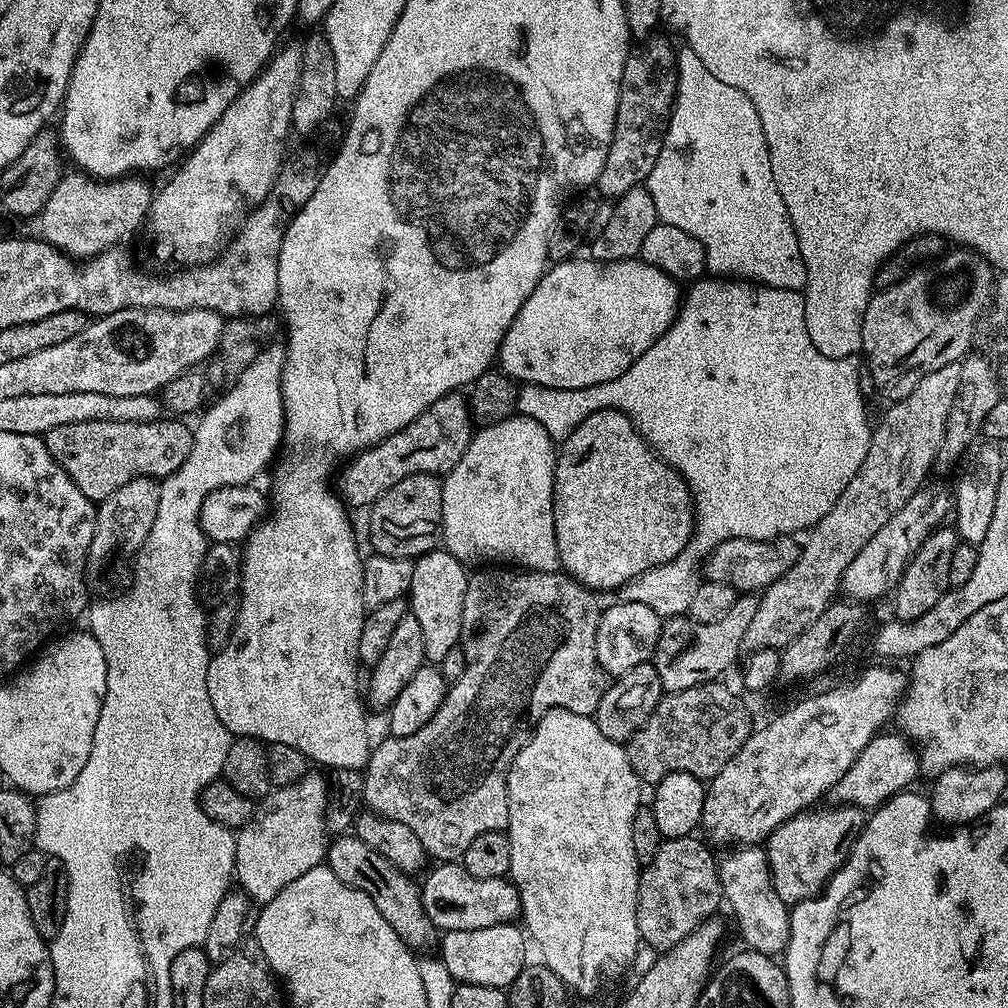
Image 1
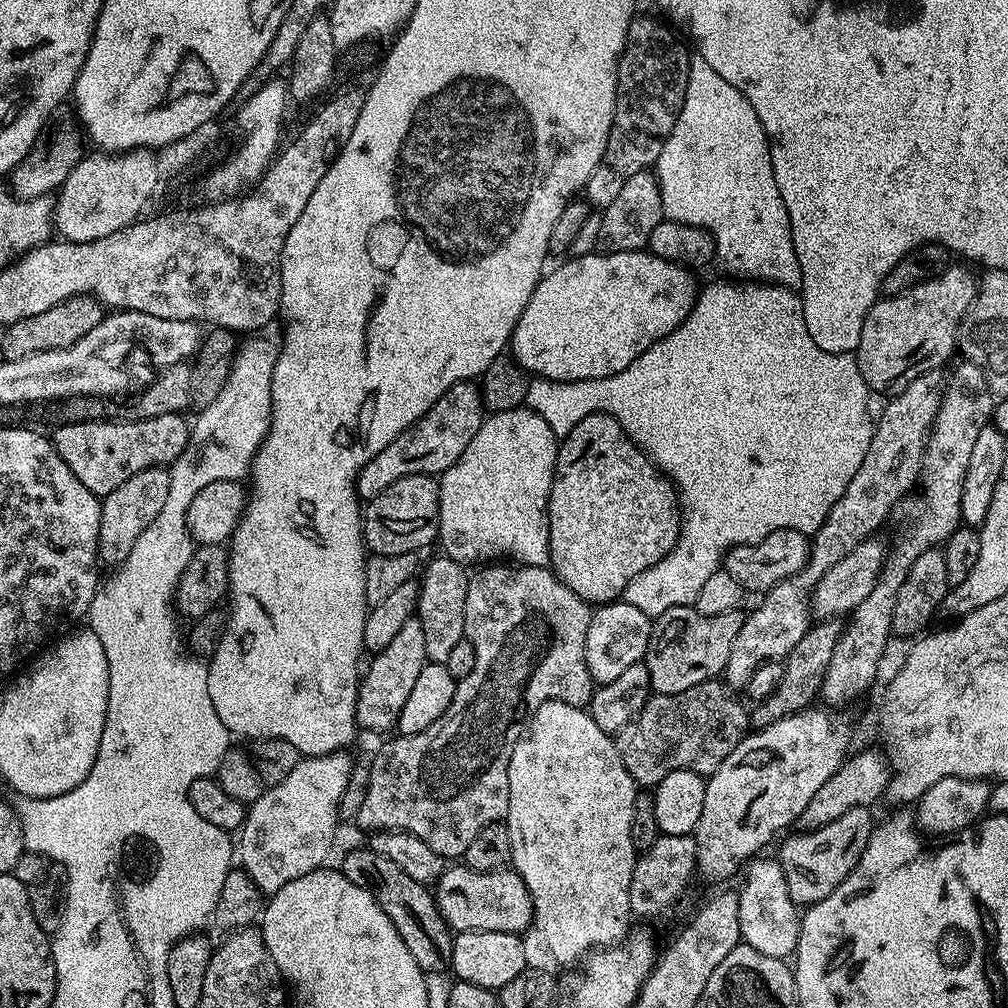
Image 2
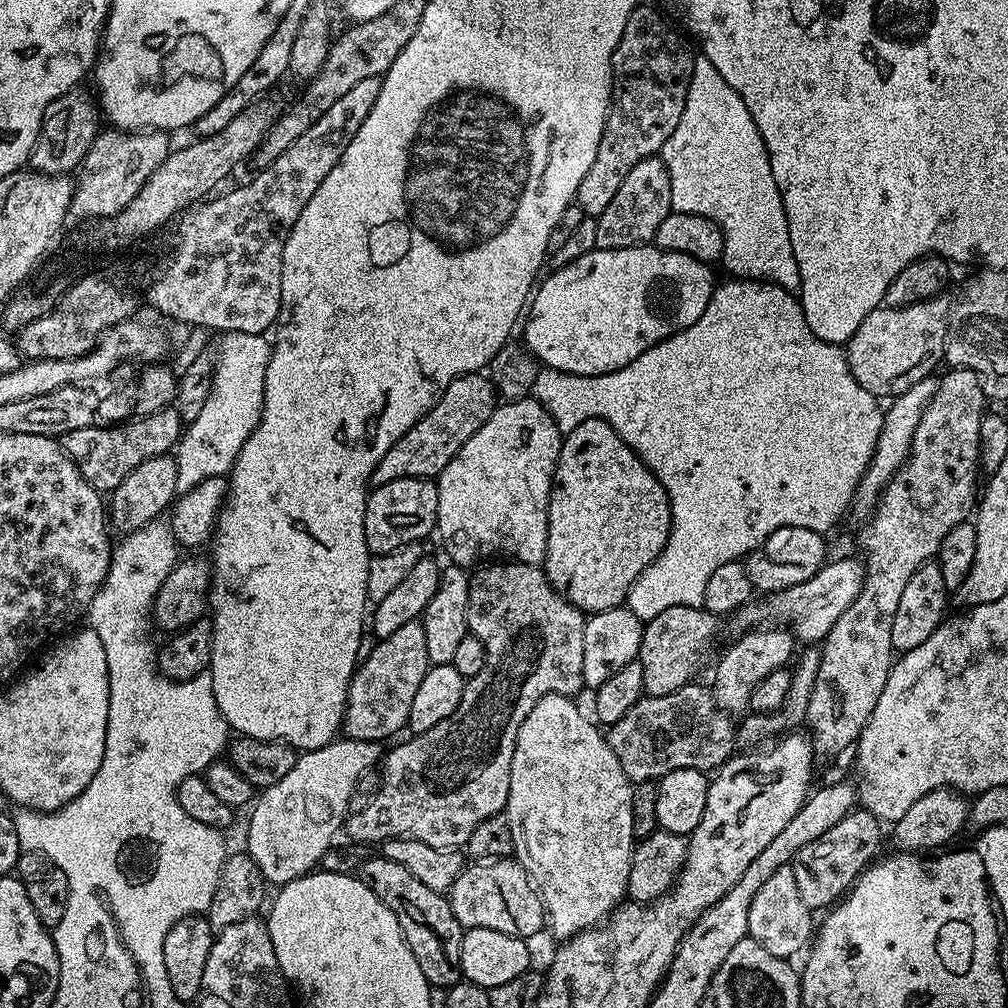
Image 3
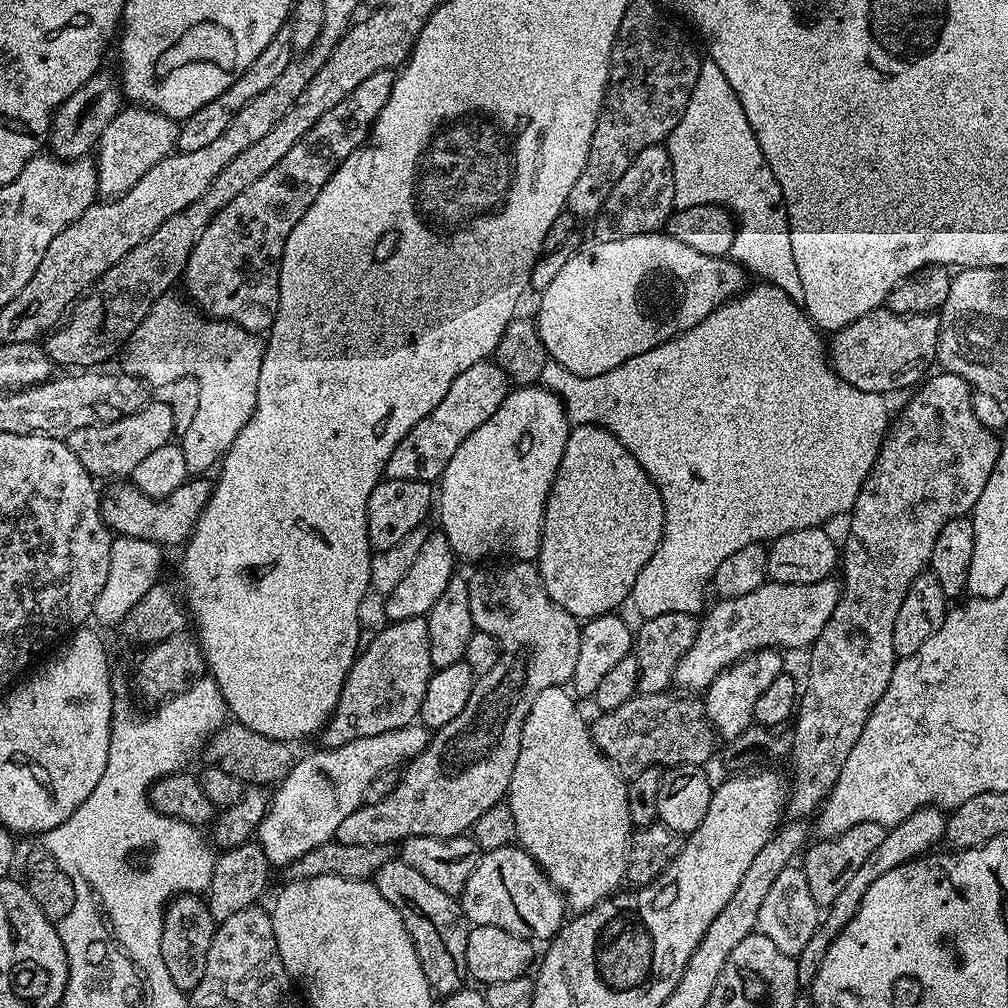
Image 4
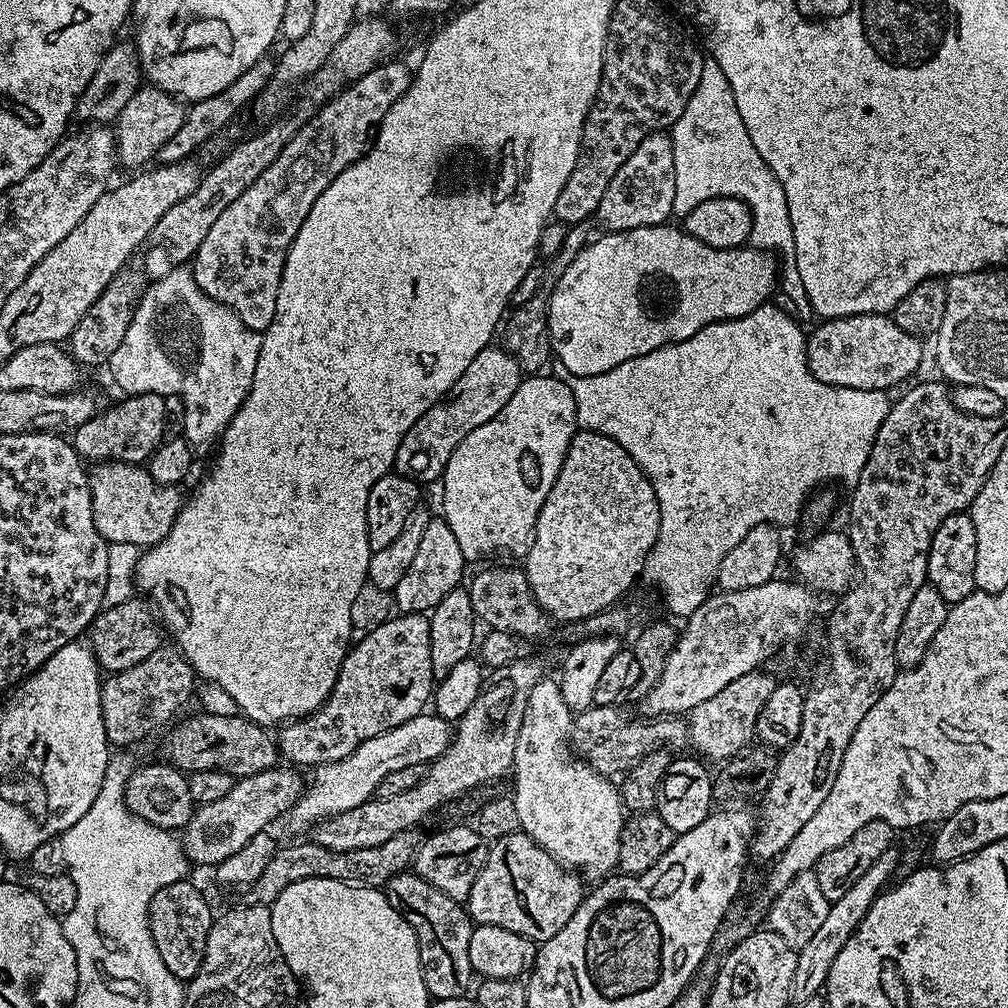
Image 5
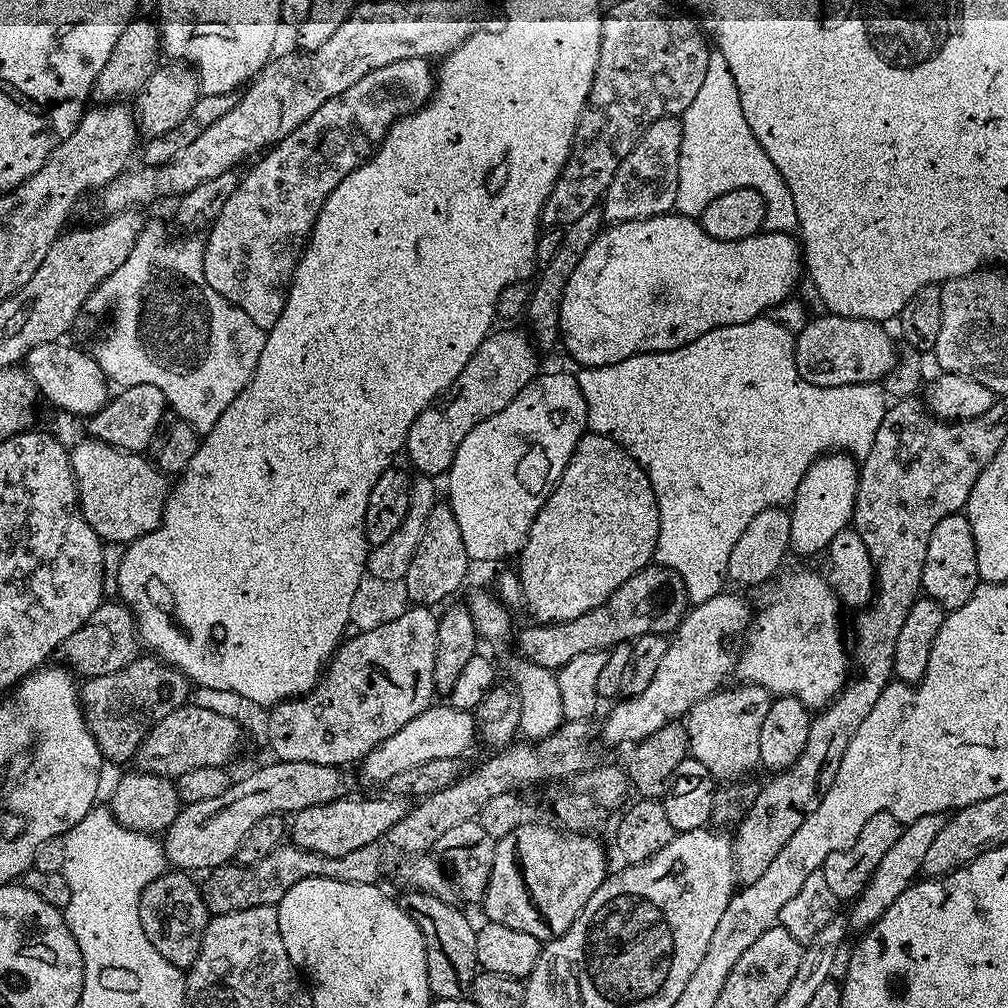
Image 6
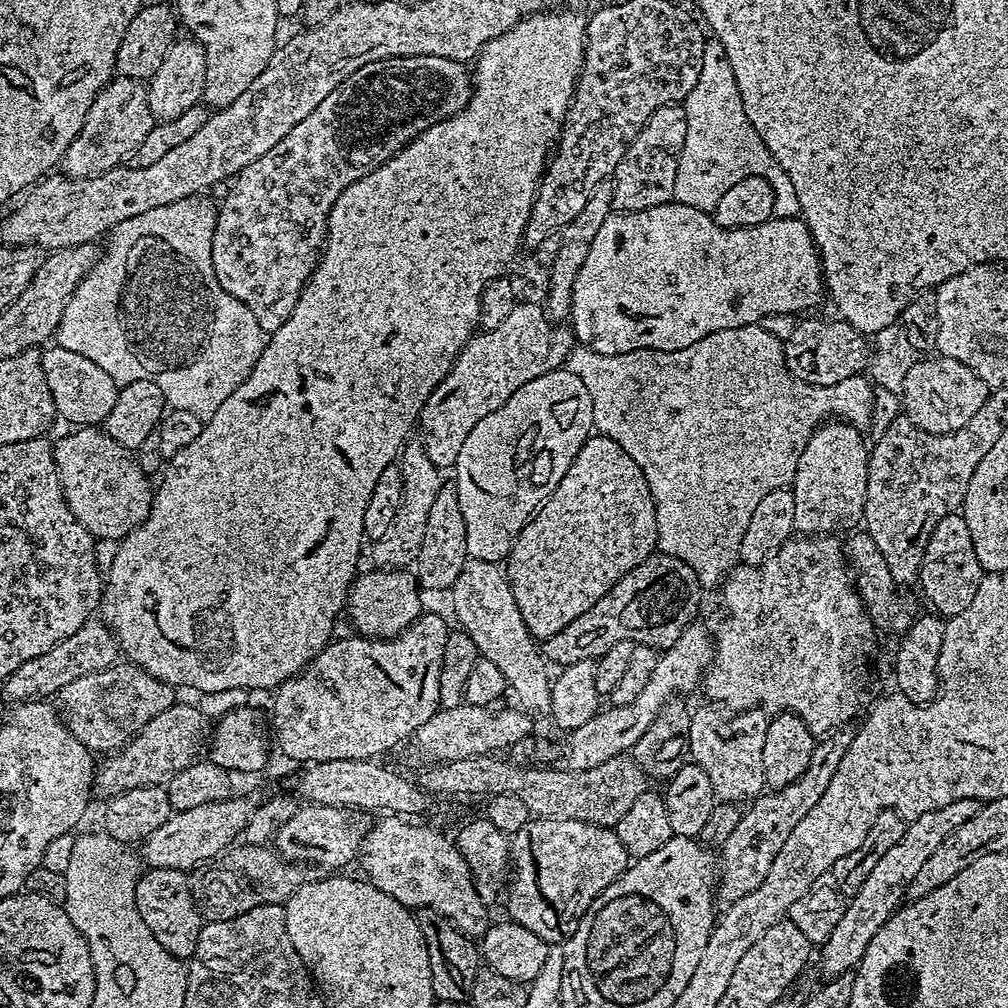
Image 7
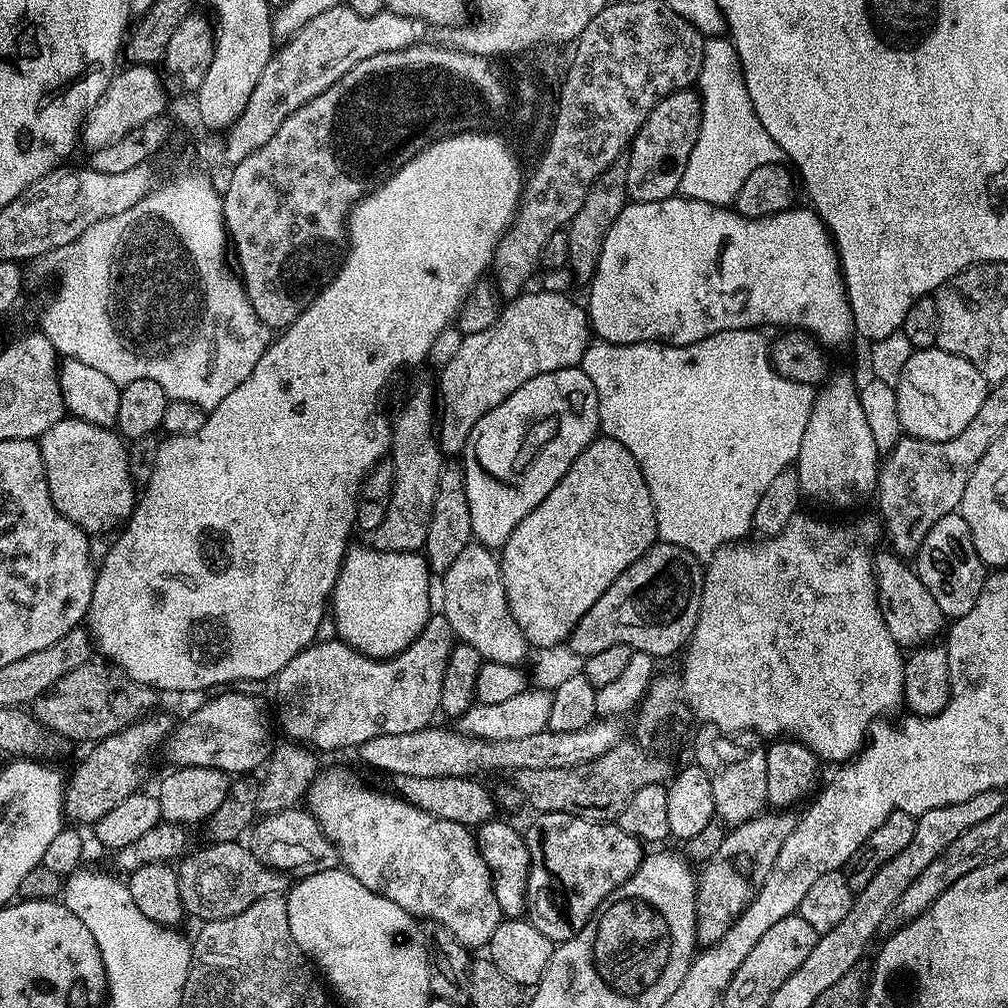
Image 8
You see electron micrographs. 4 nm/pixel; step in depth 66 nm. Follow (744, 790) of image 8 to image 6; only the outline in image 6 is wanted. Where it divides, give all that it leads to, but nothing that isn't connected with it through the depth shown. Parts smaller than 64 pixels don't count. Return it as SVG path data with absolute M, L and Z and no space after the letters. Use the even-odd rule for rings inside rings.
M740 682L737 688L721 687L706 698L694 702L688 711L688 751L691 759L702 762L713 778L720 782L739 780L752 774L760 764L758 737L766 710L774 699L762 686Z

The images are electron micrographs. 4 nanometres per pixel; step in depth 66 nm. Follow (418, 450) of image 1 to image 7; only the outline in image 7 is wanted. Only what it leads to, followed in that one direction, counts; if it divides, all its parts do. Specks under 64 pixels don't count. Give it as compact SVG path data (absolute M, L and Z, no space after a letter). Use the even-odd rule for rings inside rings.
M517 302L506 322L473 334L420 412L418 440L430 462L441 470L451 469L458 458L458 450L462 450L462 442L466 442L466 434L470 434L486 414L494 414L518 386L526 386L526 382L561 367L573 347L571 327L553 322L539 303Z

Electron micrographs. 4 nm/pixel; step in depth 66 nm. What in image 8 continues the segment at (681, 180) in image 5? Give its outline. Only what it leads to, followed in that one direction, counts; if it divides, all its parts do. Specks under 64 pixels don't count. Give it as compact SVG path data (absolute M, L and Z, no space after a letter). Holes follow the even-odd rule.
M717 34L705 39L702 54L702 70L698 81L698 99L700 102L700 133L694 142L694 150L686 162L686 170L682 170L682 182L679 195L687 200L697 200L717 206L725 202L735 201L738 190L742 190L742 182L758 166L774 164L785 159L784 151L766 134L762 122L758 122L758 114L754 114L754 106L750 102L750 94L746 90L744 72L740 68L740 59L731 39Z

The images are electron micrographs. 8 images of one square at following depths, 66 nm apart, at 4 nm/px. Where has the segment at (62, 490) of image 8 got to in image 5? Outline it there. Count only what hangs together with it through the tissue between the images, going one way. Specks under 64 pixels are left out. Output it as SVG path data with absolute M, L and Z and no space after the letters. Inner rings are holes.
M105 460L88 472L94 526L109 544L133 544L141 550L162 542L174 526L186 499L174 484L156 484L147 467Z

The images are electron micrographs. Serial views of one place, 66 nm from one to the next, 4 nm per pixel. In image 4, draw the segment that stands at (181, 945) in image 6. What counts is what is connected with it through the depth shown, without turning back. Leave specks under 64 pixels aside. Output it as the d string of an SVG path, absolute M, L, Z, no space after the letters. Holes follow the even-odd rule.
M181 894L173 896L164 910L160 949L162 962L174 981L174 986L185 994L193 992L206 974L206 954L210 954L210 942L216 933L217 921L212 919L207 903L199 895Z

